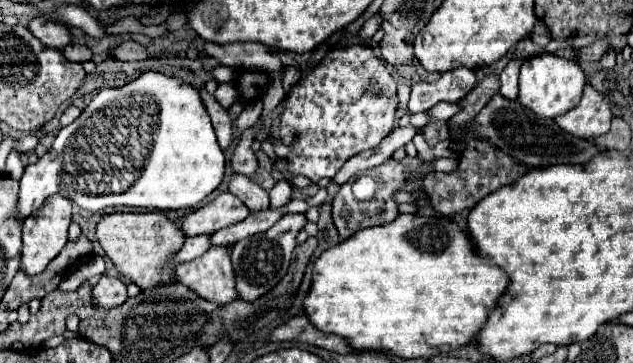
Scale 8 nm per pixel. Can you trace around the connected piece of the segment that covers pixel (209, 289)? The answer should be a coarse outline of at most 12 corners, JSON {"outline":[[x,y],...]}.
{"outline":[[225,247],[179,263],[175,281],[217,305],[237,297]]}

